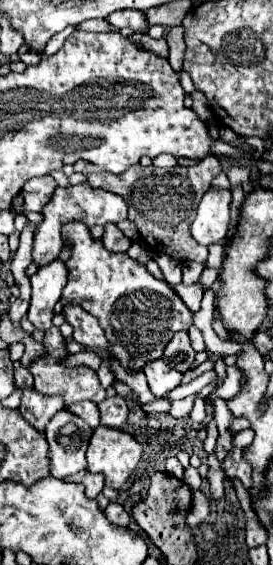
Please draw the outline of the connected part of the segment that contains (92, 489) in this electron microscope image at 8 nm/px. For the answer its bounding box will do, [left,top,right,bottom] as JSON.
[65,470,103,498]

